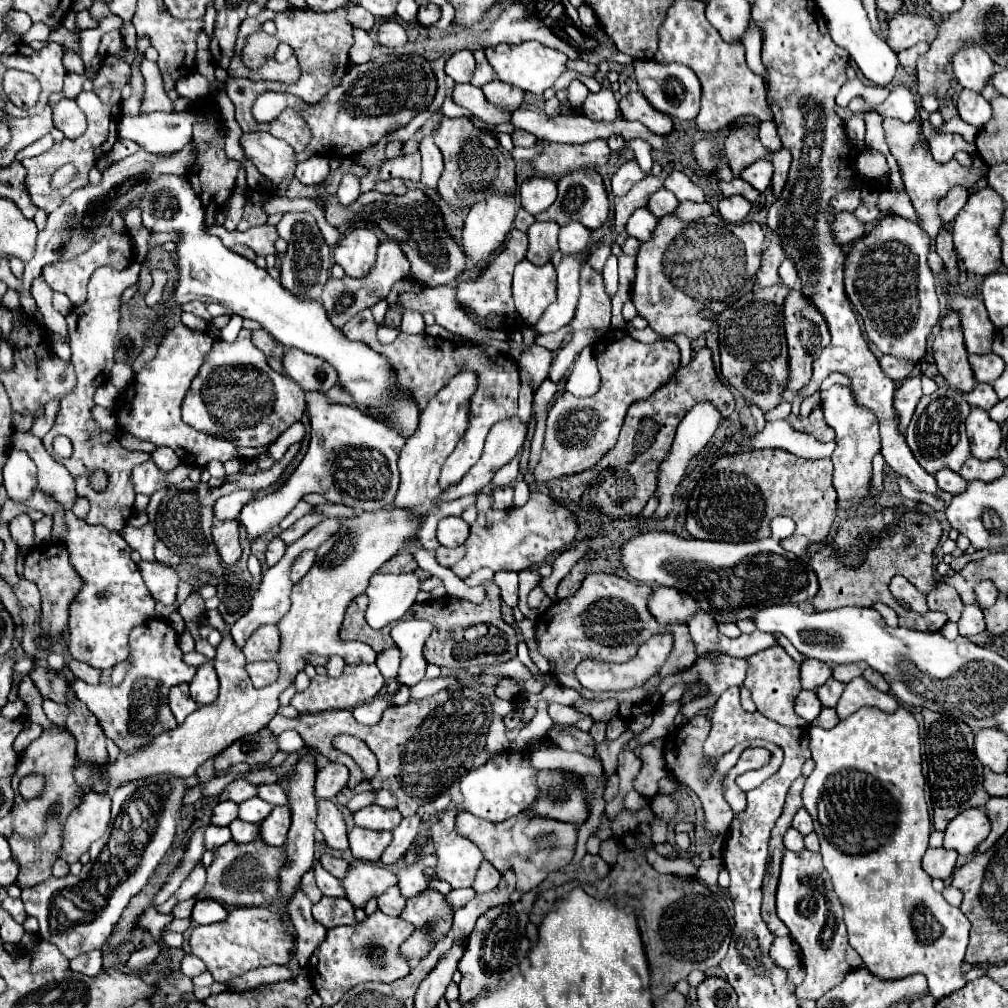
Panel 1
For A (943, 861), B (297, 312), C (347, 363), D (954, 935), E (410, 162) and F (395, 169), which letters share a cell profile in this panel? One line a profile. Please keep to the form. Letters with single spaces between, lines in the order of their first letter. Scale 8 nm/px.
A
B C
D
E F

